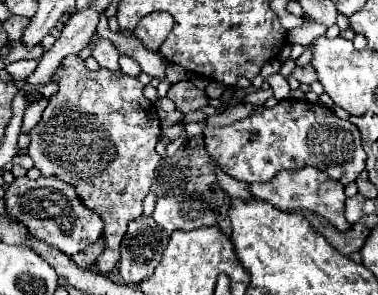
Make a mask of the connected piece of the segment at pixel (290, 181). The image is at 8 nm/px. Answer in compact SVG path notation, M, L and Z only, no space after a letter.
M302 168L302 170L282 170L278 172L278 176L274 176L270 182L264 184L252 184L250 192L256 198L262 198L266 202L270 202L272 206L280 208L280 210L310 210L316 212L320 216L324 216L332 226L336 226L338 230L346 230L350 228L350 224L344 218L344 186L338 184L336 180L330 180L326 176L326 172L318 170L318 168Z

